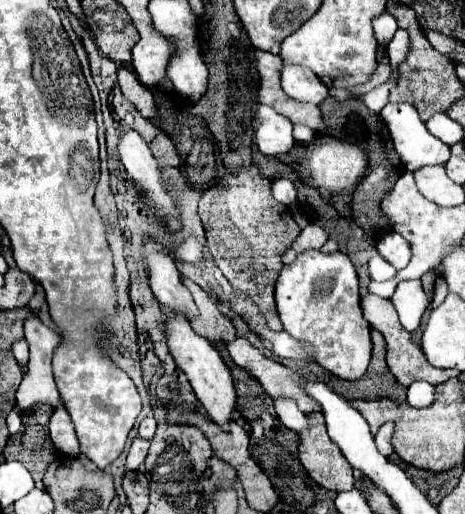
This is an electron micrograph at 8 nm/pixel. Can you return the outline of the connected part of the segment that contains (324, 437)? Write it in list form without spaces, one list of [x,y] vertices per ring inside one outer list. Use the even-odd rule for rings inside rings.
[[[309,413],[309,429],[299,435],[299,461],[309,477],[329,491],[349,491],[355,487],[353,467],[339,447],[331,443],[321,413]]]

